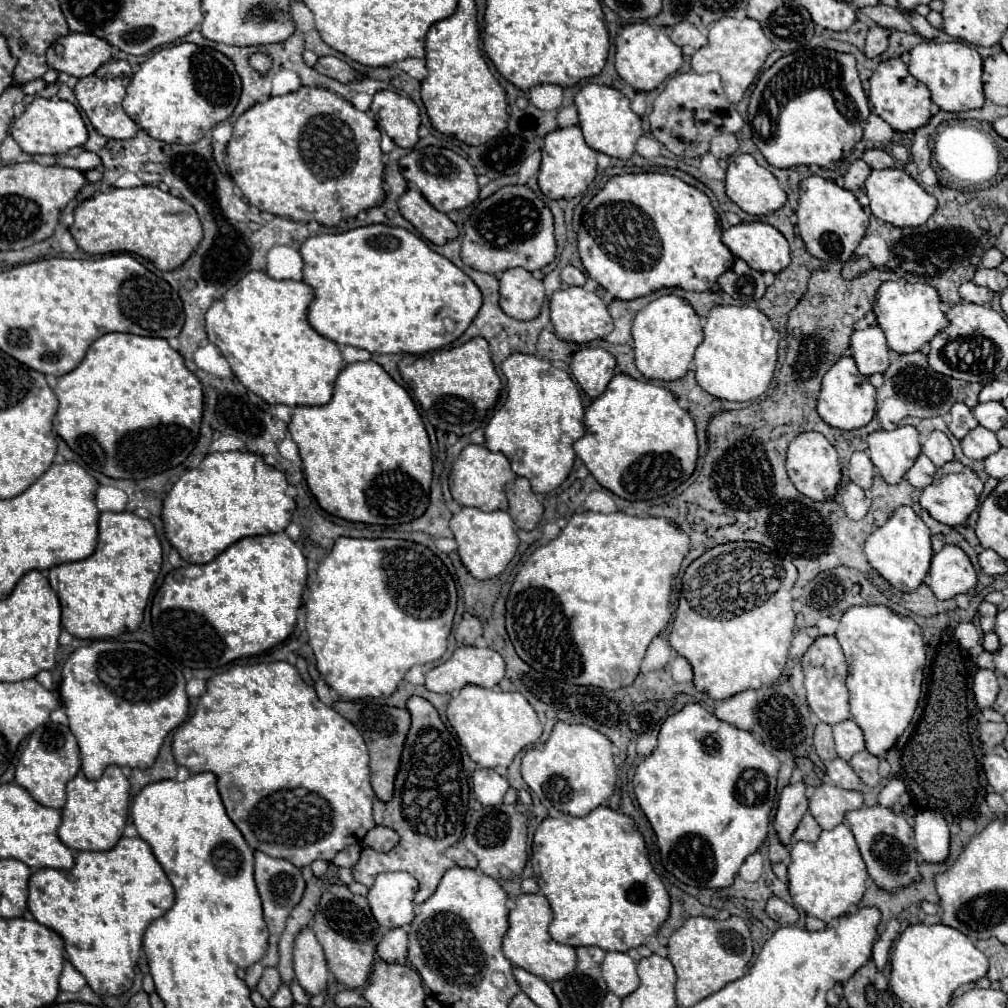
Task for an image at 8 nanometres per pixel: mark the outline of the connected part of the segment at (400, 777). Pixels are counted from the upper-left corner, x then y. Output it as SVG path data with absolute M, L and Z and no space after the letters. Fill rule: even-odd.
M411 696L407 700L407 710L411 714L411 728L401 752L399 772L395 778L395 794L389 802L375 800L373 804L375 824L393 828L401 840L393 850L385 854L369 848L361 850L361 858L351 868L351 872L353 878L367 888L373 886L375 876L381 872L409 872L419 882L415 904L421 904L435 892L443 874L455 866L445 856L445 850L457 844L463 834L469 782L461 764L459 742L447 730L435 706L421 696Z

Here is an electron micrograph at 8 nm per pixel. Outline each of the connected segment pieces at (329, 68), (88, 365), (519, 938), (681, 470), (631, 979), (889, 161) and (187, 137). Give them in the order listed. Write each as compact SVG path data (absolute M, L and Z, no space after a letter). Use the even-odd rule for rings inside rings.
M321 56L313 68L339 82L353 82L353 78L357 78L357 72L347 62L343 62L341 58L335 58L335 56Z
M123 332L103 334L101 338L97 338L89 346L83 362L73 372L69 372L69 374L59 378L59 382L55 386L55 394L59 398L59 410L57 410L55 418L53 418L53 428L69 444L69 448L73 452L77 452L85 460L87 466L91 466L93 470L103 472L105 476L111 476L111 478L147 478L147 476L165 472L169 468L175 468L175 466L179 466L191 454L191 450L195 448L197 438L199 438L201 416L203 416L203 384L201 384L201 380L191 370L187 370L183 356L177 350L173 350L167 344L165 338L149 338L149 336L123 334Z
M521 894L513 902L513 908L509 912L509 930L503 938L503 952L507 960L511 960L513 966L519 966L539 976L547 984L565 978L569 972L575 970L577 964L575 948L559 944L549 936L551 920L553 920L553 910L543 894Z
M615 374L607 390L585 410L585 436L573 444L577 456L595 476L595 480L625 500L651 500L673 492L695 470L697 434L691 414L677 404L671 390L651 382L639 382L629 374Z
M607 952L601 970L607 982L607 990L611 994L617 994L619 998L629 996L639 986L635 962L627 952Z
M865 150L863 160L865 160L873 170L881 170L881 168L891 168L891 166L895 166L893 156L889 156L885 150Z
M197 44L163 46L135 72L123 108L149 136L163 142L197 142L215 124L227 120L241 94L239 74L233 62L213 50Z

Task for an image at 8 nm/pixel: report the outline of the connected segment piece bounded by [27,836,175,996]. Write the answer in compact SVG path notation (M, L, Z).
M123 836L115 848L107 852L79 852L77 862L71 870L41 868L29 880L29 900L27 906L35 920L51 930L55 930L63 942L69 962L77 972L83 974L87 986L97 996L121 996L127 992L135 978L135 964L141 952L141 942L145 928L159 916L163 916L175 900L175 890L157 862L151 846L135 836Z

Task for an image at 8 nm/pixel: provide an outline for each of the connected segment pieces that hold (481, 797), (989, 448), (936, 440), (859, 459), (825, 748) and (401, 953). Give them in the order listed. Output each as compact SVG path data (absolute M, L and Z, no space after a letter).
M477 768L475 774L472 775L471 782L473 797L477 798L483 806L501 804L505 792L509 790L509 782L489 768Z
M977 426L973 428L963 440L961 440L961 448L963 448L963 454L973 458L973 460L983 460L987 458L989 454L997 452L1001 448L995 432L983 428L983 426Z
M933 430L925 440L923 440L923 454L927 458L931 458L931 462L935 466L943 466L945 462L953 460L953 446L947 438L947 434L943 434L941 430Z
M855 452L849 460L849 478L851 482L859 484L861 488L871 488L873 484L873 476L875 476L875 466L871 462L871 458L867 456L867 452Z
M819 722L817 728L815 728L815 750L819 754L821 760L833 760L837 758L837 752L835 752L835 742L833 742L833 734L831 734L831 726L825 724L825 722Z
M393 928L379 942L377 954L379 954L379 958L383 958L389 964L393 964L393 962L405 964L407 962L407 944L409 944L407 932L403 928Z

